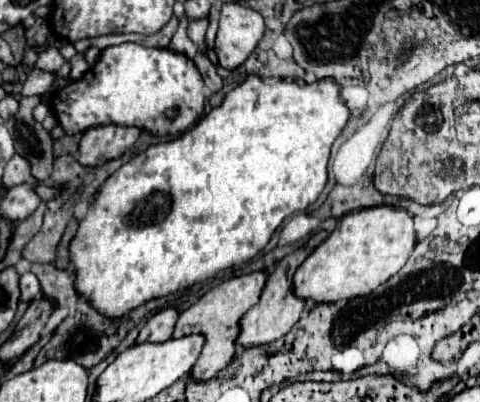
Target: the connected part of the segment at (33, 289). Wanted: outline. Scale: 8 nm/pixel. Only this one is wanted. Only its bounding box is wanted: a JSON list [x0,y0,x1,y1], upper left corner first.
[19,272,41,302]

